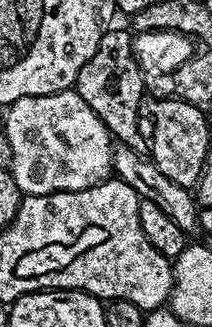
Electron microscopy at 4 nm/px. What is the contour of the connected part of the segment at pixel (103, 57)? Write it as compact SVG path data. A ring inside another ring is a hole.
M108 29L102 34L100 45L96 45L92 57L84 61L84 67L78 74L76 90L80 97L84 97L84 101L88 101L88 109L92 109L96 117L100 117L100 121L121 146L142 153L148 147L148 139L143 128L142 131L138 128L140 108L144 98L142 92L144 76L133 57L131 32L114 30Z

